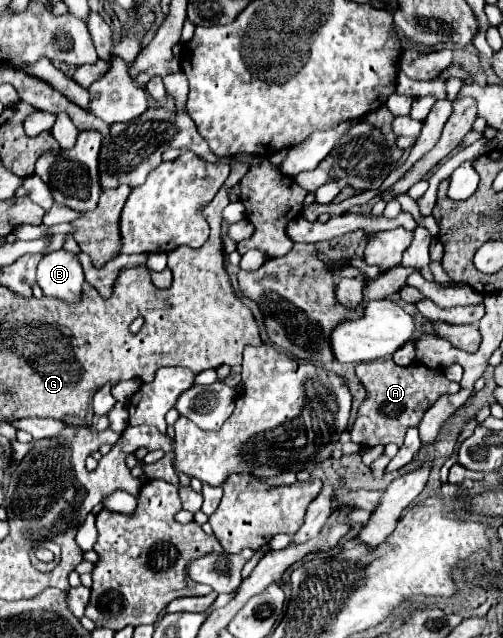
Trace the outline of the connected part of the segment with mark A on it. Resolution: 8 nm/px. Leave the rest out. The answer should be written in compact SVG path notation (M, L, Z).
M378 358L356 366L356 376L366 388L366 400L360 404L356 420L350 428L352 442L360 446L390 444L402 446L406 430L420 424L424 412L442 396L460 390L456 382L450 382L442 372L432 370L424 364L410 364L406 368L396 366L392 358Z

